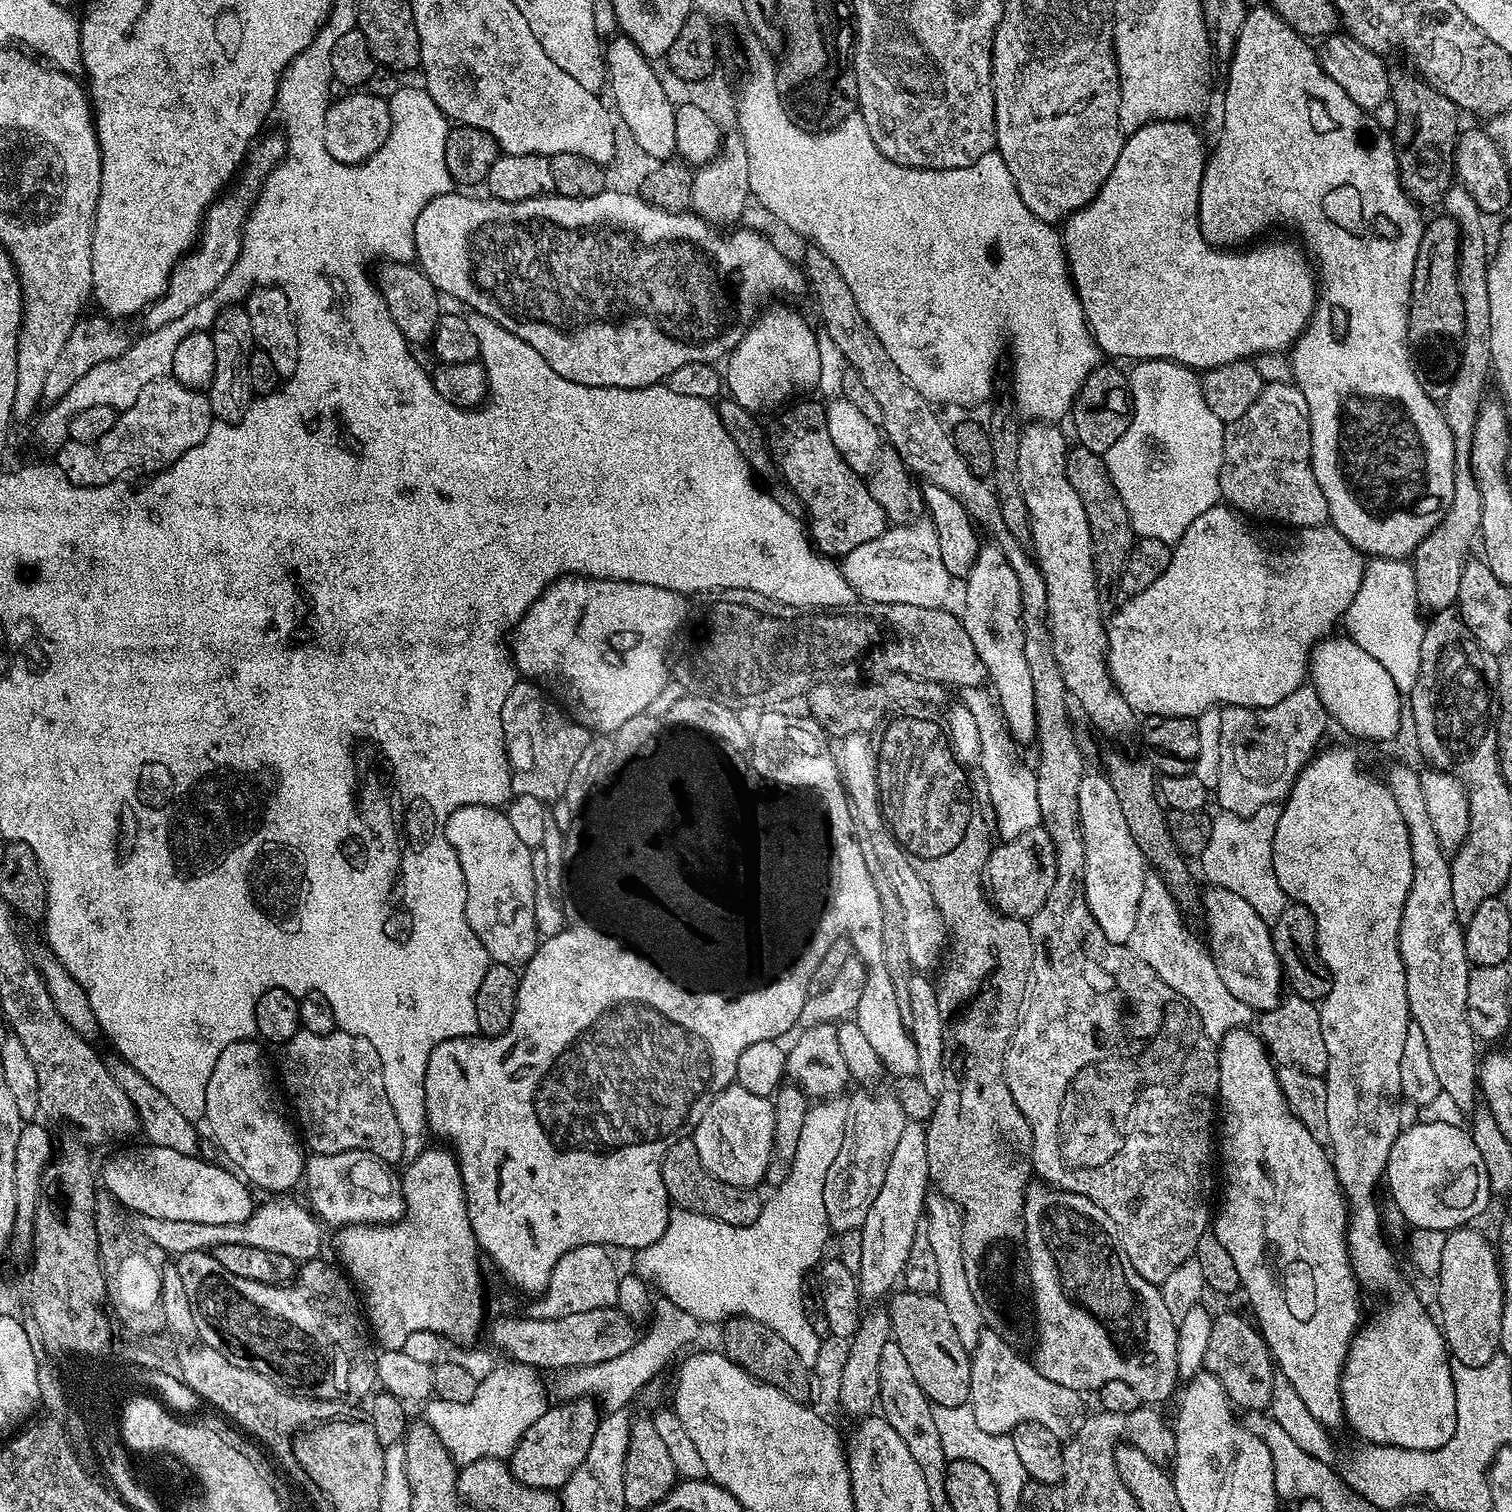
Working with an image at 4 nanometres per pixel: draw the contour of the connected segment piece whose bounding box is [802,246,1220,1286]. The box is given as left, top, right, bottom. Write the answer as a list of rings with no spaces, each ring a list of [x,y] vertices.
[[[808,246],[808,249],[804,252],[802,271],[806,277],[807,287],[811,291],[812,288],[816,291],[816,308],[820,311],[821,318],[824,319],[824,328],[828,331],[828,336],[832,339],[833,346],[848,359],[847,367],[860,375],[866,390],[870,390],[874,402],[878,402],[878,406],[882,410],[879,427],[882,429],[887,443],[899,453],[902,462],[908,467],[908,471],[912,473],[913,477],[920,479],[921,476],[922,479],[920,480],[924,484],[933,484],[942,490],[946,490],[946,494],[954,494],[954,498],[958,498],[958,502],[962,502],[962,506],[972,516],[973,521],[983,531],[985,528],[986,531],[992,532],[991,539],[1000,547],[1002,554],[1006,554],[1006,562],[1010,562],[1014,574],[1018,574],[1018,590],[1022,590],[1022,610],[1020,611],[1022,634],[1024,635],[1022,650],[1026,650],[1026,666],[1030,669],[1030,679],[1034,681],[1034,710],[1036,711],[1036,739],[1034,742],[1036,746],[1040,746],[1040,761],[1034,764],[1038,805],[1041,811],[1040,823],[1048,831],[1056,847],[1056,881],[1046,898],[1046,902],[1042,902],[1042,910],[1035,912],[1027,921],[1030,938],[1032,939],[1032,971],[1028,974],[1026,990],[1022,994],[1020,1013],[1016,1019],[1016,1028],[1012,1031],[1008,1049],[1004,1052],[1004,1081],[1014,1098],[1014,1102],[1018,1106],[1018,1110],[1022,1110],[1026,1122],[1032,1128],[1033,1173],[1043,1183],[1051,1184],[1053,1188],[1061,1188],[1067,1192],[1082,1194],[1086,1198],[1090,1198],[1098,1206],[1102,1206],[1102,1210],[1106,1210],[1106,1214],[1110,1214],[1114,1226],[1120,1231],[1122,1250],[1126,1250],[1126,1258],[1130,1258],[1130,1266],[1134,1266],[1134,1270],[1138,1270],[1138,1274],[1142,1274],[1142,1278],[1146,1278],[1151,1284],[1159,1286],[1163,1284],[1166,1278],[1170,1278],[1170,1274],[1174,1274],[1174,1270],[1178,1266],[1182,1266],[1182,1262],[1193,1259],[1198,1246],[1198,1238],[1202,1238],[1202,1234],[1209,1231],[1210,1228],[1208,1207],[1212,1204],[1214,1117],[1218,1112],[1218,1097],[1220,1094],[1220,1054],[1217,1045],[1214,1043],[1214,1040],[1208,1037],[1208,1032],[1204,1029],[1203,1024],[1205,1021],[1202,1019],[1201,1014],[1195,1012],[1190,1006],[1190,1002],[1183,1000],[1178,994],[1178,990],[1166,986],[1166,982],[1162,982],[1162,978],[1158,978],[1158,974],[1154,974],[1154,970],[1150,970],[1150,966],[1146,966],[1146,962],[1142,962],[1142,958],[1135,956],[1131,948],[1110,942],[1110,938],[1106,938],[1106,934],[1102,934],[1102,928],[1098,926],[1098,922],[1088,909],[1088,903],[1084,897],[1084,889],[1081,884],[1084,878],[1084,839],[1082,838],[1080,815],[1078,814],[1078,785],[1082,782],[1086,765],[1084,765],[1084,756],[1080,753],[1080,746],[1076,742],[1076,734],[1072,730],[1072,720],[1068,717],[1068,704],[1070,705],[1068,687],[1062,678],[1062,670],[1058,666],[1058,658],[1054,658],[1054,642],[1048,629],[1046,578],[1042,578],[1040,567],[1033,560],[1029,549],[1021,541],[1016,540],[1014,534],[1010,534],[1010,530],[1006,530],[1006,522],[1002,522],[1002,510],[998,506],[995,487],[987,479],[975,476],[970,470],[970,466],[966,466],[962,454],[958,454],[958,450],[954,446],[951,431],[947,427],[944,429],[943,422],[936,417],[937,409],[905,378],[902,370],[898,370],[898,366],[894,366],[894,358],[890,358],[890,354],[886,354],[886,346],[882,346],[882,342],[878,342],[878,334],[874,334],[870,322],[866,322],[862,310],[858,310],[858,302],[854,302],[854,294],[850,294],[850,286],[846,286],[846,278],[842,278],[838,266],[834,266],[834,262],[830,262],[830,258],[821,248]]]

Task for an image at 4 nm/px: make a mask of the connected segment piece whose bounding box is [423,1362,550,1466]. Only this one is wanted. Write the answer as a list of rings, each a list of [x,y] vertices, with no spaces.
[[[504,1362],[501,1368],[500,1365],[493,1367],[489,1376],[477,1383],[474,1398],[470,1398],[470,1402],[459,1404],[435,1398],[429,1399],[423,1405],[423,1408],[425,1407],[423,1419],[427,1427],[435,1432],[436,1439],[440,1441],[440,1445],[448,1451],[449,1457],[457,1465],[463,1466],[470,1462],[478,1462],[478,1458],[487,1456],[507,1457],[516,1449],[516,1444],[526,1434],[526,1430],[530,1430],[530,1426],[538,1422],[538,1418],[542,1418],[542,1414],[550,1407],[550,1401],[544,1397],[544,1384],[540,1381],[540,1376],[541,1373],[530,1365]]]

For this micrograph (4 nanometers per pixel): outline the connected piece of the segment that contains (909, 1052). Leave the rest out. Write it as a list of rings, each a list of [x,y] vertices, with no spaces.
[[[876,968],[874,970],[867,970],[868,977],[864,983],[862,990],[862,998],[858,998],[858,1006],[854,1013],[854,1021],[862,1028],[863,1033],[866,1034],[867,1041],[874,1046],[874,1051],[881,1059],[883,1067],[893,1072],[896,1076],[916,1076],[918,1070],[918,1050],[912,1041],[912,1033],[909,1025],[904,1024],[901,1011],[898,1010],[897,997],[894,995],[893,983],[890,982],[890,977],[886,974],[886,968]]]

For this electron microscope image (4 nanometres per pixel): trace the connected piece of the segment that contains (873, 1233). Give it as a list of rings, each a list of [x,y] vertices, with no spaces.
[[[909,1122],[902,1130],[902,1138],[898,1138],[890,1166],[886,1166],[882,1190],[878,1190],[878,1198],[874,1198],[870,1214],[866,1214],[866,1222],[858,1230],[862,1234],[862,1266],[856,1273],[856,1285],[860,1288],[861,1301],[883,1301],[901,1283],[904,1275],[904,1267],[910,1258],[910,1246],[914,1246],[914,1234],[922,1223],[930,1195],[924,1130],[925,1125],[916,1122]]]

